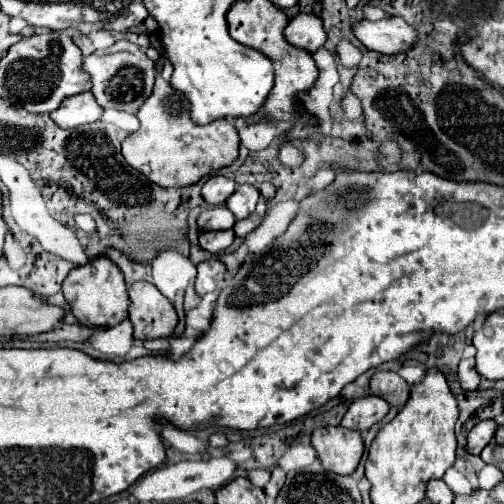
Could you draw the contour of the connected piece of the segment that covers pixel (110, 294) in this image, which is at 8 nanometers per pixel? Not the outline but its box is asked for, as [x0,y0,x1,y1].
[62,256,130,328]

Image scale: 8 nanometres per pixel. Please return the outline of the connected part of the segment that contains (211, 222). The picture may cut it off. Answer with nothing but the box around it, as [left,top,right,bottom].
[198,206,236,230]

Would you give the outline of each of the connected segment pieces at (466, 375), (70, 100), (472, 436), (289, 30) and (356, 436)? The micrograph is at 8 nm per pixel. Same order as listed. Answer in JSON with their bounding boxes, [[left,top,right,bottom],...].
[[458,360,480,390],[50,92,102,128],[468,420,498,454],[284,12,326,54],[312,426,362,474]]

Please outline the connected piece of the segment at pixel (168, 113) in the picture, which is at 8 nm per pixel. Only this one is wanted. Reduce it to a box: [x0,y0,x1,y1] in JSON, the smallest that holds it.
[122,76,238,188]

